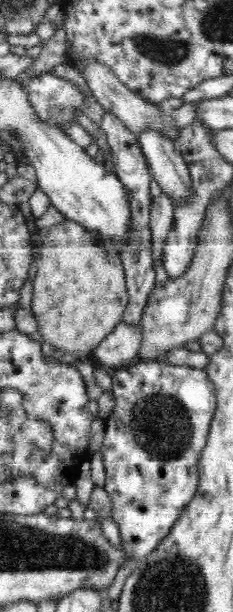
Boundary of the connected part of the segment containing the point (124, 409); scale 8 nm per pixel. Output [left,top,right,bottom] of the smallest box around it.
[101,359,217,560]

